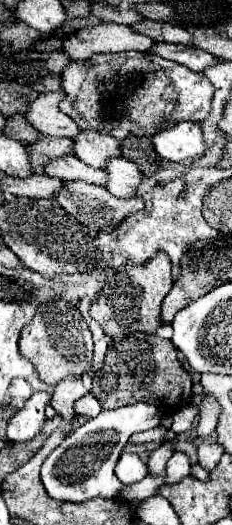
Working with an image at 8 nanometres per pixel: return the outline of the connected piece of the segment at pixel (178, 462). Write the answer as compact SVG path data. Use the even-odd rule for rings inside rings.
M136 402L130 406L122 406L118 410L102 410L96 418L90 418L88 422L84 422L82 426L72 430L68 434L68 438L64 438L64 442L44 460L42 482L44 482L48 496L62 500L62 502L86 502L88 498L114 498L114 496L124 496L126 500L144 502L144 500L156 496L162 484L178 482L178 480L186 478L190 474L190 460L182 452L174 452L174 456L168 460L166 474L154 476L154 478L146 476L148 466L136 452L124 450L124 454L122 454L122 448L126 446L126 442L132 434L150 430L158 424L160 424L158 410L146 402ZM114 468L116 468L116 474L114 474ZM122 482L130 484L130 486L122 486ZM134 482L138 482L138 484L134 484Z

